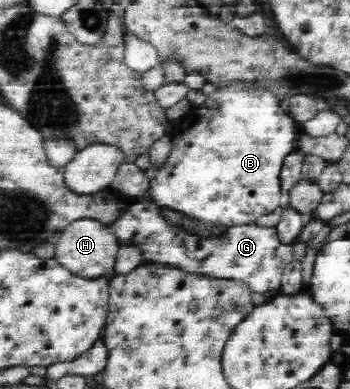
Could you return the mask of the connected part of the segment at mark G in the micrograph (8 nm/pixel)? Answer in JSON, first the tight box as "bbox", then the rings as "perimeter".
{"bbox":[111,199,295,293],"perimeter":[[[150,199],[131,202],[131,207],[126,209],[127,211],[122,212],[121,217],[111,225],[113,227],[113,234],[119,238],[119,245],[133,244],[141,248],[146,263],[151,261],[164,264],[169,263],[171,267],[179,267],[179,269],[185,269],[189,273],[201,273],[212,278],[243,282],[251,290],[251,293],[267,293],[271,289],[279,291],[281,276],[285,266],[293,261],[295,242],[281,242],[280,235],[277,234],[277,228],[273,226],[263,227],[256,223],[240,225],[228,227],[227,233],[219,236],[201,237],[194,233],[189,233],[179,226],[169,224],[160,214],[160,208]]]}

